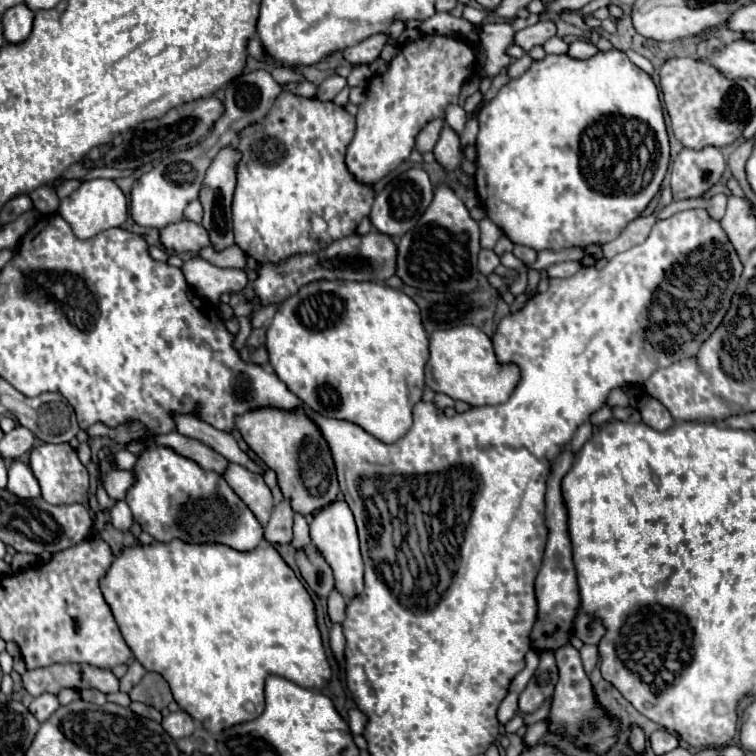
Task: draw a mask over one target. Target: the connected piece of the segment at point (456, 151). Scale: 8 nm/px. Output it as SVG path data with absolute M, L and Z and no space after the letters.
M448 125L440 133L440 139L434 147L434 157L446 171L456 171L458 165L462 163L460 137Z

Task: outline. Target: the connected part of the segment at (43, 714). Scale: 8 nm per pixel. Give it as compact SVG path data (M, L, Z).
M44 693L44 695L38 695L38 697L32 699L32 703L30 703L30 713L32 713L40 723L44 723L58 707L60 707L58 697L56 697L56 695L50 695L50 693Z

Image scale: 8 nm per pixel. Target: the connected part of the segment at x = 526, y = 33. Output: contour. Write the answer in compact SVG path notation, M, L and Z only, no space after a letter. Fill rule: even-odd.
M540 21L532 27L526 27L526 29L520 29L514 33L514 45L522 47L524 53L530 53L532 47L536 45L542 45L546 39L550 39L552 35L556 33L556 27L552 21Z

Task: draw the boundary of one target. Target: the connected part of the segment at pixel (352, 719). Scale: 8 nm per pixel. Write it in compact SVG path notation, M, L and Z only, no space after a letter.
M350 709L348 711L348 725L350 725L352 735L360 735L366 725L366 715L360 709Z

